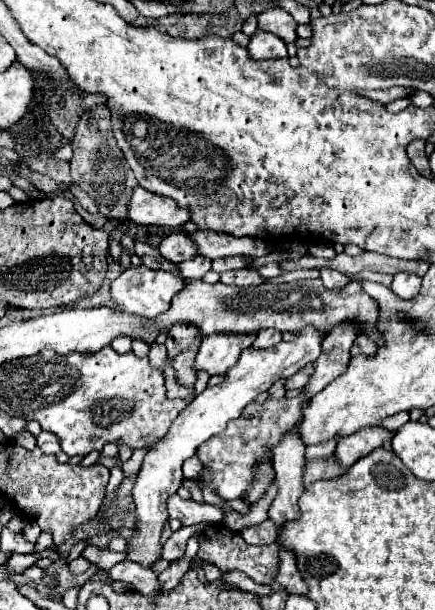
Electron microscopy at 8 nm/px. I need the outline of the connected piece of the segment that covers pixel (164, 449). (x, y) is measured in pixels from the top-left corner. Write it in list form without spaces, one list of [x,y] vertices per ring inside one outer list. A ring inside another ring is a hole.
[[[306,329],[306,333],[296,333],[296,341],[280,345],[274,345],[270,349],[244,349],[238,363],[230,373],[226,373],[226,381],[214,387],[206,387],[172,423],[168,429],[164,443],[158,443],[148,455],[144,457],[144,463],[140,467],[136,487],[134,487],[134,505],[136,505],[136,533],[132,539],[128,539],[130,551],[128,559],[150,567],[154,561],[160,559],[160,531],[166,519],[166,497],[170,493],[176,493],[182,485],[182,463],[196,453],[196,449],[208,441],[214,435],[220,435],[226,429],[226,423],[240,417],[246,405],[254,401],[254,397],[262,391],[268,391],[278,379],[288,379],[304,365],[312,363],[320,355],[320,343],[322,333],[314,333],[312,329]]]

